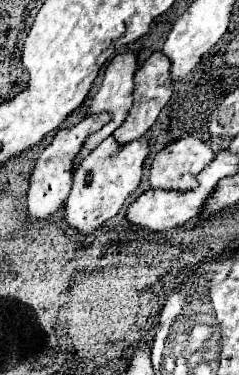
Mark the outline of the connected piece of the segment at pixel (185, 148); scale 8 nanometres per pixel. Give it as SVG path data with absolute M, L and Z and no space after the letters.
M185 137L179 139L171 145L167 145L163 151L157 153L157 157L151 163L151 171L149 171L149 183L153 189L181 189L187 191L189 187L197 187L197 175L201 169L205 169L211 161L213 161L213 151L211 147L197 139L197 137Z

